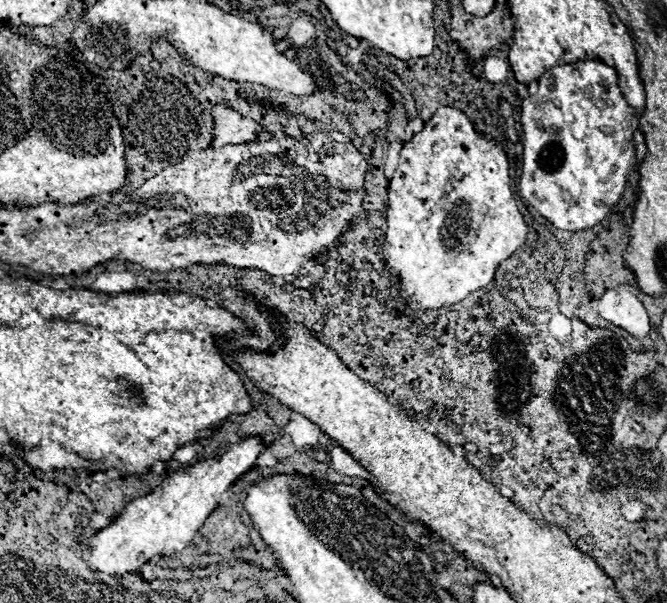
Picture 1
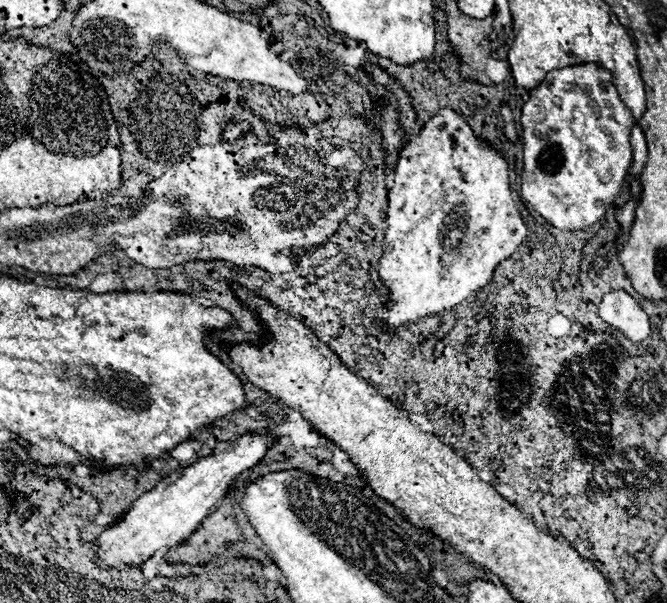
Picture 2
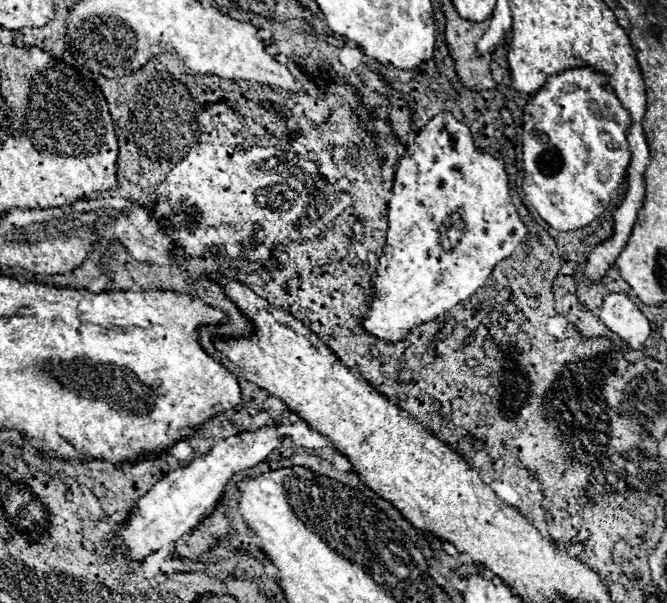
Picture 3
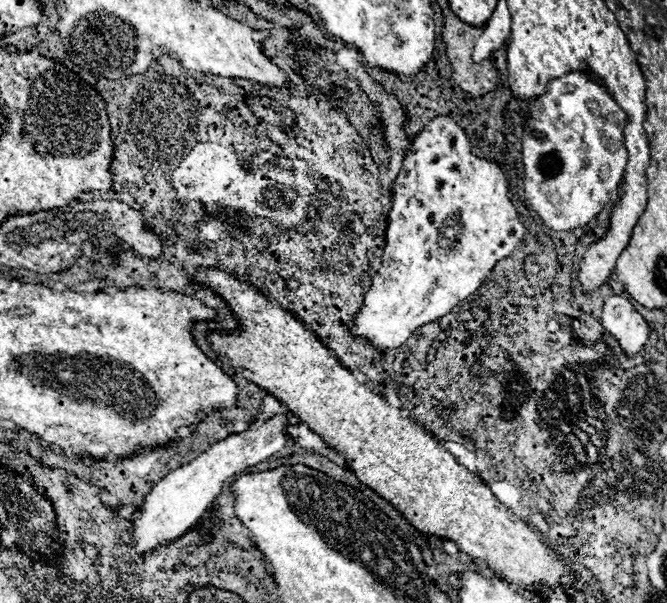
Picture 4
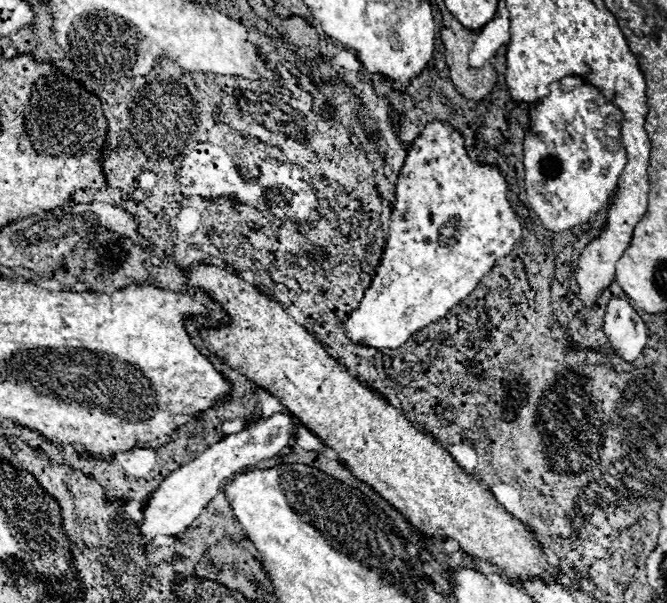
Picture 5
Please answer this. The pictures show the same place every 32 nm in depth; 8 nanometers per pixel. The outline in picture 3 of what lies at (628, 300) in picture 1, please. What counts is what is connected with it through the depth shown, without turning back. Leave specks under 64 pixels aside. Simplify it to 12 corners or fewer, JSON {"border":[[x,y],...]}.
{"border":[[626,294],[606,296],[600,320],[630,350],[650,336],[648,318]]}

